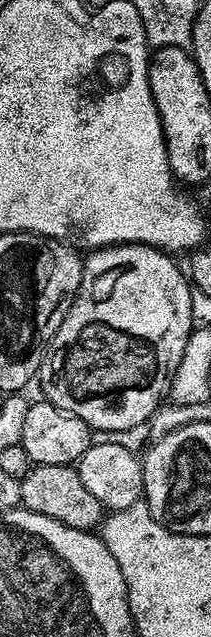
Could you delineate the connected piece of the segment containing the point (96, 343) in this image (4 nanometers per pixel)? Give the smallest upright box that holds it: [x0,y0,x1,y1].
[47,243,195,432]

